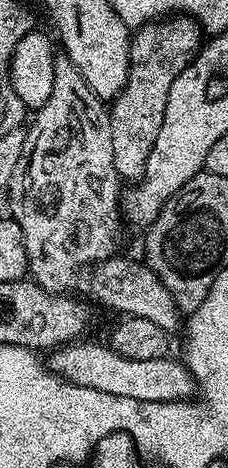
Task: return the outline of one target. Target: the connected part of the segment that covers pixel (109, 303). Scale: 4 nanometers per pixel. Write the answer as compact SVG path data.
M110 258L102 260L92 269L93 277L89 280L89 290L94 298L109 308L121 312L125 316L138 316L139 318L151 318L155 326L159 326L164 332L176 333L177 327L182 327L183 313L175 306L167 286L159 282L159 278L149 269L148 264L137 260L117 260Z

